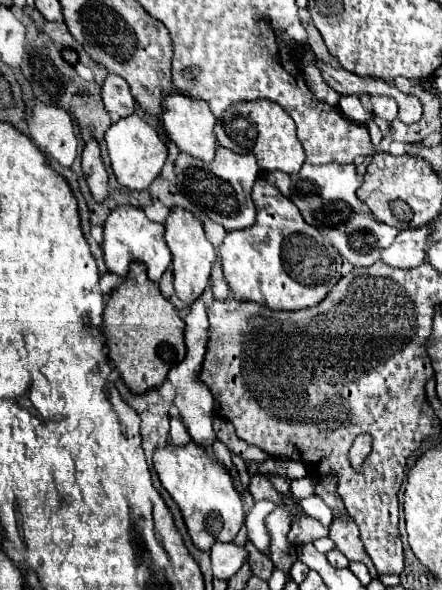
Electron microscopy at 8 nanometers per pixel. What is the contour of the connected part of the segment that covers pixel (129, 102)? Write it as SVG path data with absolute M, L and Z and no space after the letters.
M108 74L102 86L102 100L112 116L126 118L134 114L134 98L130 94L130 88L116 74Z

